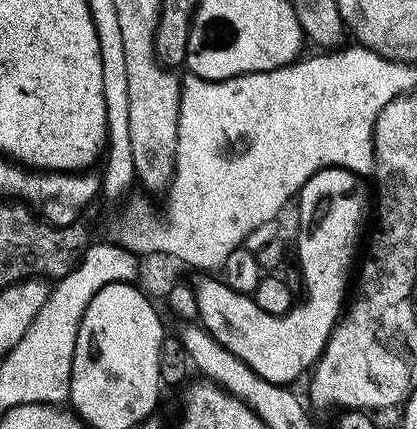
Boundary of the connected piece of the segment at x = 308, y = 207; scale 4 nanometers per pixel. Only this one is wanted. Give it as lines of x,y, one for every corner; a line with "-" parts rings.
325,167
321,171
317,171
309,180
306,181
302,187
299,188
299,195
297,198
297,205
299,204
299,238
295,241
295,247
293,243
293,249
295,249
299,254
297,254
297,260
299,262
299,267
304,275
304,287
301,300
298,303
292,304
291,310
285,314
284,317
278,317
277,315
269,315
265,311
261,311
261,307
257,307
254,296
248,295
246,293
235,293
228,285
222,281
218,276
215,275
203,275
199,282
194,282
193,288
195,290
197,313
198,313
198,324
203,326
204,329
221,345
225,347
226,351
231,351
237,359
241,359
256,373
261,379
267,380
271,384
290,386
292,383
290,381
295,381
303,372
306,374
308,370
314,366
315,362
318,361
319,357
323,354
323,348
327,346
327,341
331,337
331,332
334,331
335,326
345,309
345,298
349,293
349,285
347,289
347,276
352,276
353,270
357,265
357,257
355,261
355,252
359,249
359,240
363,237
363,224
367,221
367,189
369,193
369,185
366,185
364,178
358,173
349,171
348,169
333,169
330,167

